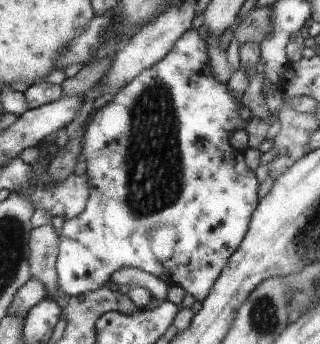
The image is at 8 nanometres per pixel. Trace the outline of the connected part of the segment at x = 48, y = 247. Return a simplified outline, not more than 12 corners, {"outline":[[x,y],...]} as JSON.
{"outline":[[52,224],[32,234],[32,278],[65,306],[57,268],[61,237]]}

